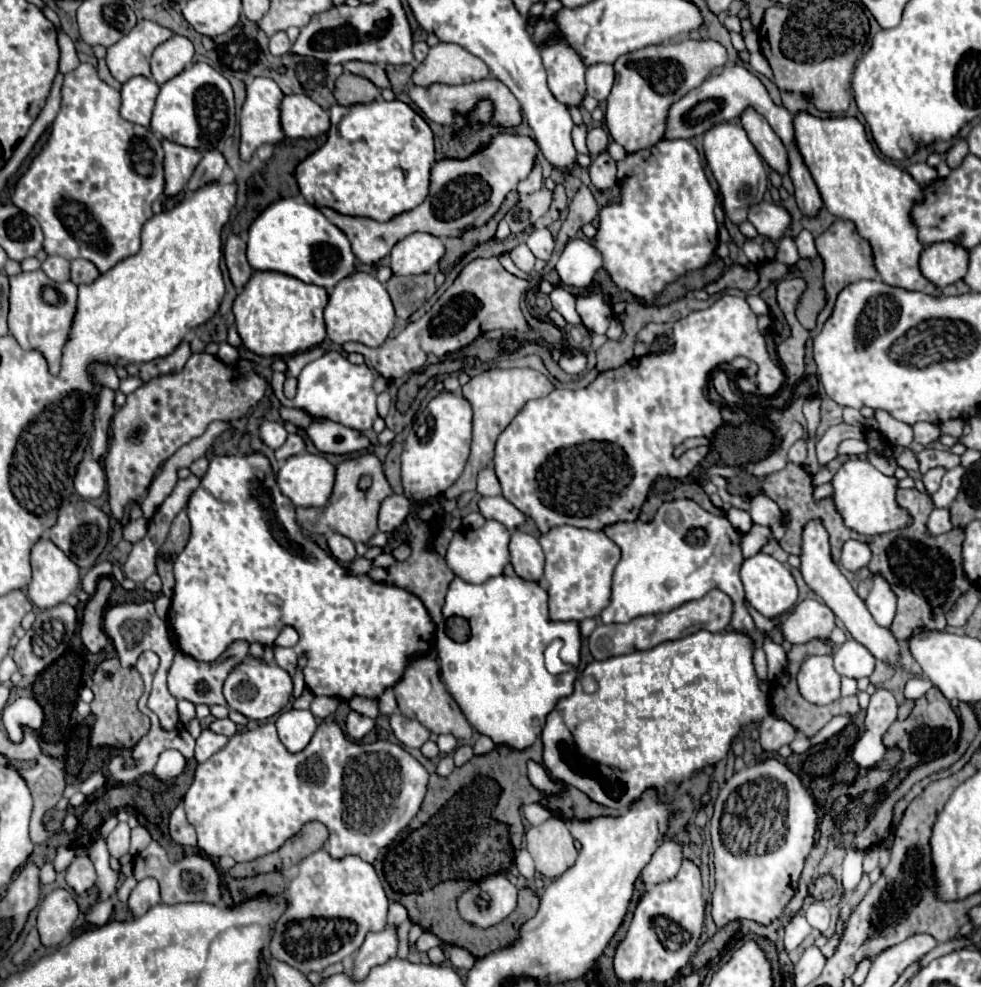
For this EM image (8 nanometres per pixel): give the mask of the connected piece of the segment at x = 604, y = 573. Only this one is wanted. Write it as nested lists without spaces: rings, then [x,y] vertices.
[[[555,526],[539,536],[539,544],[545,552],[545,580],[549,594],[549,618],[553,622],[581,622],[585,618],[597,618],[611,598],[611,578],[615,564],[619,562],[619,548],[599,530],[585,530],[575,526]]]

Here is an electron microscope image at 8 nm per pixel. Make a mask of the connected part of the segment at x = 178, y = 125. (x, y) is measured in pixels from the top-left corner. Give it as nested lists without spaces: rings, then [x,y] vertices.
[[[197,62],[197,64],[189,66],[179,76],[171,78],[167,84],[161,86],[161,92],[155,100],[155,108],[153,108],[153,114],[151,114],[149,130],[163,136],[165,140],[171,140],[171,142],[187,146],[187,148],[195,148],[199,152],[207,152],[207,150],[217,148],[219,142],[231,138],[233,132],[235,132],[235,102],[233,102],[231,84],[227,82],[225,76],[215,72],[209,64]]]

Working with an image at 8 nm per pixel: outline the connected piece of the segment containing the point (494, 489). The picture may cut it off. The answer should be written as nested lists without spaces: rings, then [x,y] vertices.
[[[483,468],[477,474],[477,492],[481,496],[499,496],[501,494],[501,486],[499,486],[499,480],[497,480],[493,468]]]

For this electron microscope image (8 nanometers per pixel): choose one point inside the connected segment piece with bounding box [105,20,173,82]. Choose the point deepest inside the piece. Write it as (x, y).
(130, 56)

